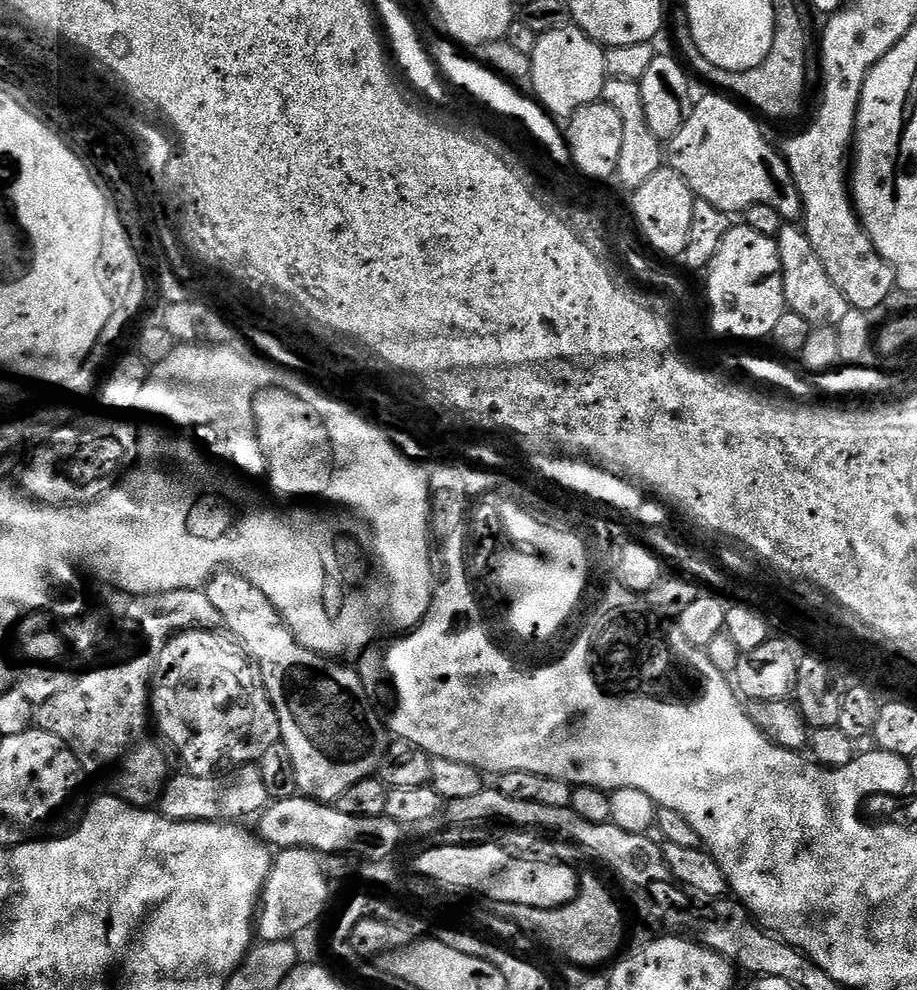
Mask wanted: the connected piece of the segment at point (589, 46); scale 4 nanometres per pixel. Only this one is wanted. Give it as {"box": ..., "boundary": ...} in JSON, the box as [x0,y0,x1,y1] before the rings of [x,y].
{"box":[531,26,610,117],"boundary":[[[569,26],[539,33],[531,57],[531,91],[544,111],[553,117],[570,117],[582,106],[600,100],[604,81],[610,76],[605,49],[595,40],[591,40],[580,28]]]}

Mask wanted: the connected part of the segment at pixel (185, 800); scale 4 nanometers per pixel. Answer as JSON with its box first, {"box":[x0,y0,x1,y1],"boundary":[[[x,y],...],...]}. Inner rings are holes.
{"box":[158,766,269,824],"boundary":[[[236,766],[223,774],[211,776],[183,775],[173,775],[169,779],[158,801],[160,815],[168,820],[189,820],[211,824],[240,822],[243,821],[243,816],[255,817],[269,807],[268,791],[266,785],[262,783],[259,767]],[[224,774],[225,776],[220,776]]]}

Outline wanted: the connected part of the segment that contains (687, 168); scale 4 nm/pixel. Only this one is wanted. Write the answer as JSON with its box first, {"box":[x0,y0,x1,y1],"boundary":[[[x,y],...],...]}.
{"box":[667,95,804,221],"boundary":[[[718,95],[704,96],[691,105],[684,124],[667,145],[670,167],[692,187],[695,196],[718,210],[740,214],[755,204],[769,204],[784,221],[799,221],[804,214],[802,198],[783,155],[772,149],[747,107]]]}

